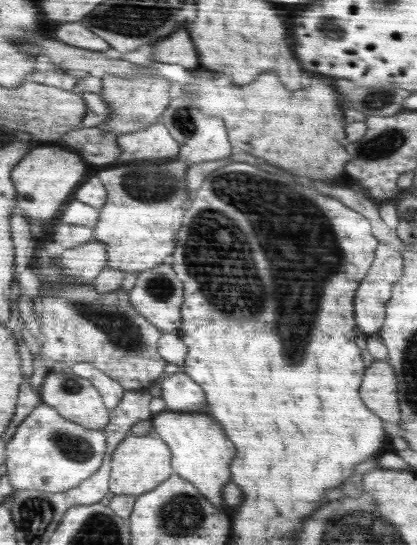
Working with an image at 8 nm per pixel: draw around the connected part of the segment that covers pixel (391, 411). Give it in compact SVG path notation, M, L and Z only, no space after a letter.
M388 359L374 360L368 367L368 377L364 377L364 389L360 397L368 401L372 413L380 413L380 419L396 425L400 421L401 411L398 403L398 383L392 365Z

